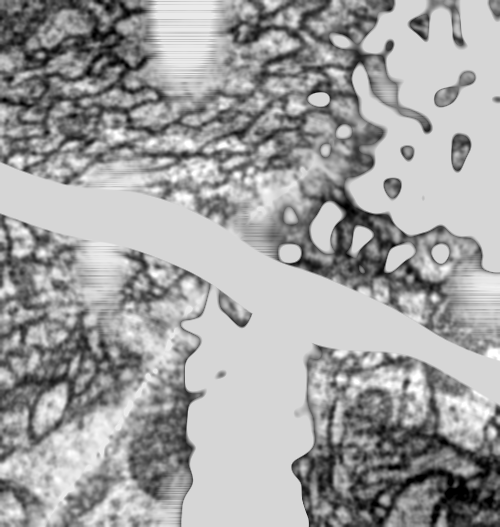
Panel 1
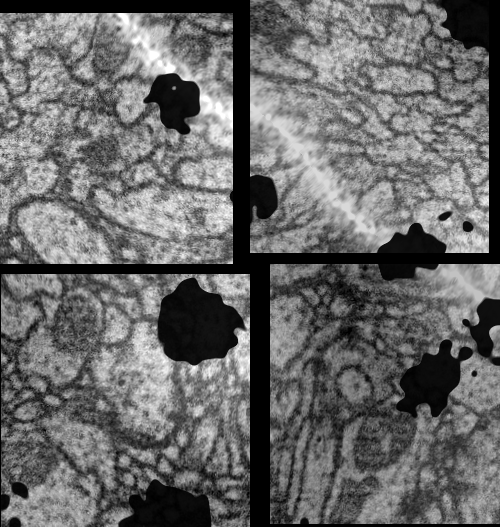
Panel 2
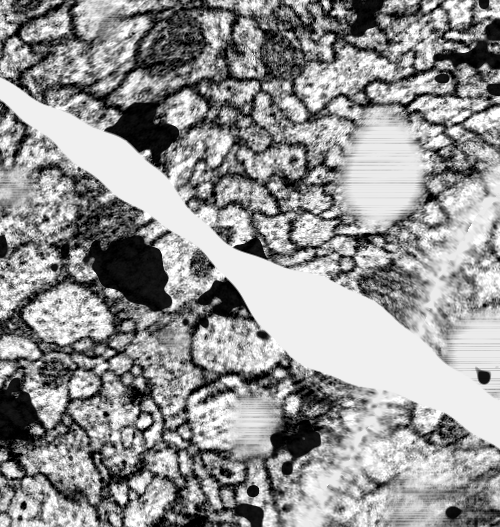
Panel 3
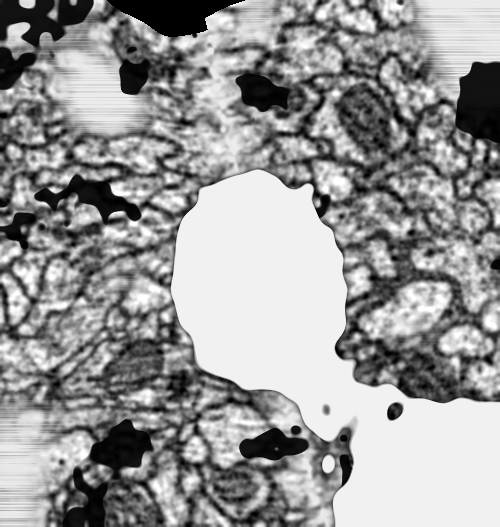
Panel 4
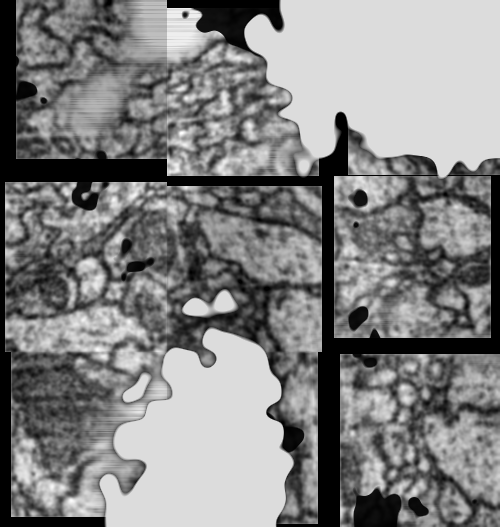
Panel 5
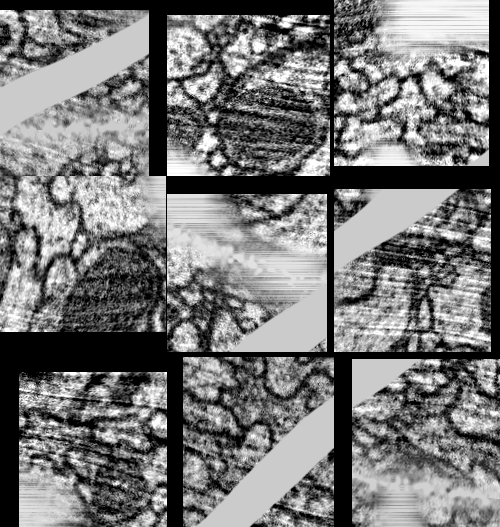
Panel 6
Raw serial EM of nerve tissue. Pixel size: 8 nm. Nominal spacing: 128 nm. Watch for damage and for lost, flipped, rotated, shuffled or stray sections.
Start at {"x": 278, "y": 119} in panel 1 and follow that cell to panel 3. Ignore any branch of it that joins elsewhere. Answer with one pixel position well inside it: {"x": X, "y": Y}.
{"x": 290, "y": 163}

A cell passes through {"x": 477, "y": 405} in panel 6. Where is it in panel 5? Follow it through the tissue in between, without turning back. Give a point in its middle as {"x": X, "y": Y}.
{"x": 117, "y": 142}

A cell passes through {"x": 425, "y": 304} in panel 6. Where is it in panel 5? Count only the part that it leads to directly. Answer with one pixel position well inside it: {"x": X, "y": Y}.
{"x": 395, "y": 438}

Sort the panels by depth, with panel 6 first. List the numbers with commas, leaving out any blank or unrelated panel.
6, 5, 3, 2, 4, 1

